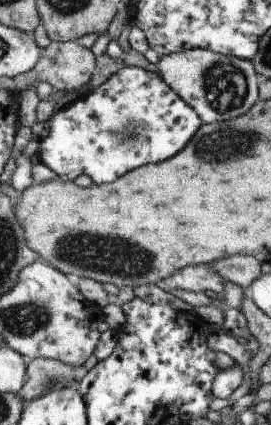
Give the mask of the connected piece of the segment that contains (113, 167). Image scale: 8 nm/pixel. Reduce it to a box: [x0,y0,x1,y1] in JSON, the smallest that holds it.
[36,65,202,184]

